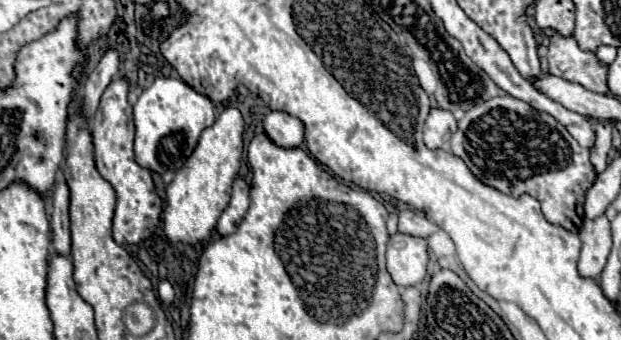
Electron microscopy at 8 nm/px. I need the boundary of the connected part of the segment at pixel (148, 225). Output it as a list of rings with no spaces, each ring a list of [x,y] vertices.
[[[115,79],[101,95],[99,107],[95,111],[95,119],[91,119],[91,135],[93,135],[93,147],[95,147],[95,163],[97,171],[105,181],[113,185],[117,191],[117,207],[113,217],[113,239],[119,245],[139,243],[145,237],[151,237],[153,231],[159,225],[161,217],[161,197],[155,191],[151,171],[139,167],[133,157],[133,109],[127,101],[129,81],[127,79]]]

